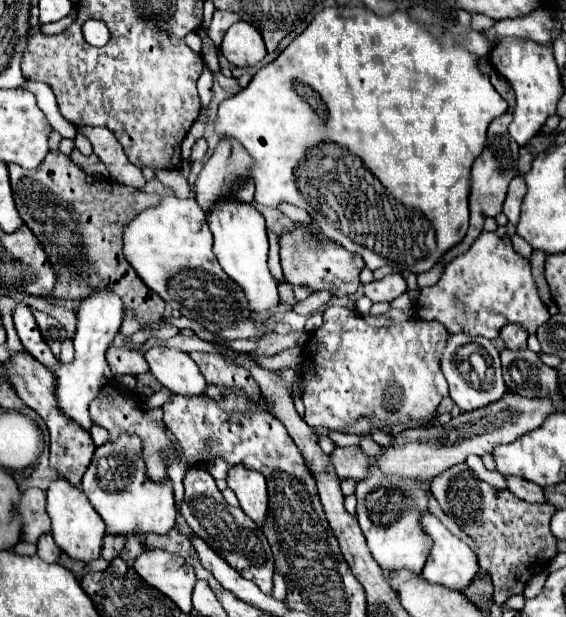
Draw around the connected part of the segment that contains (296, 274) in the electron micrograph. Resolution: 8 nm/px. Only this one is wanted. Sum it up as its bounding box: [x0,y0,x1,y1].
[280,225,366,297]

